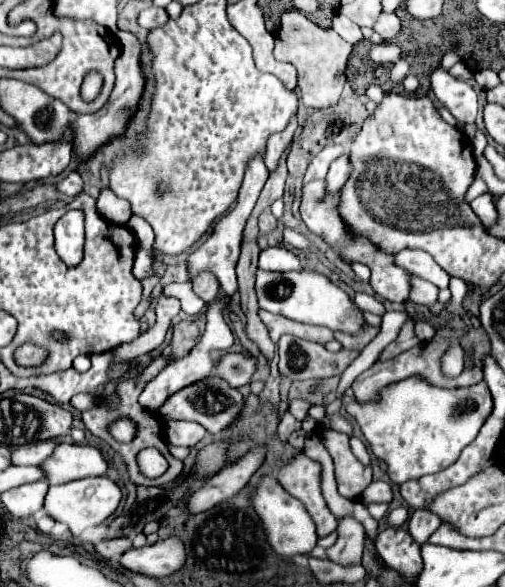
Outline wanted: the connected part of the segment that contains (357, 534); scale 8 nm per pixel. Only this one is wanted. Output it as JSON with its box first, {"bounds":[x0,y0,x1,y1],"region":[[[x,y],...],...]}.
{"bounds":[326,516,364,564],"region":[[[354,516],[338,520],[338,542],[326,550],[326,556],[338,564],[360,564],[364,550],[364,526]]]}

